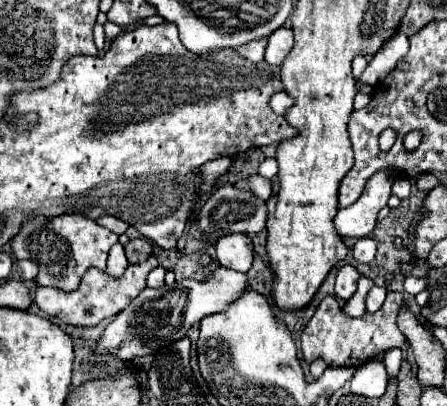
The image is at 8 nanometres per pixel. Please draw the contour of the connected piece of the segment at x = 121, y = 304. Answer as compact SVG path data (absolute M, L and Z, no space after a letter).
M152 255L144 263L128 265L128 269L126 269L126 273L122 277L112 277L112 275L108 275L104 271L88 269L74 293L66 293L62 289L54 289L54 287L38 287L34 301L40 307L40 311L44 311L50 317L58 317L60 321L64 321L68 325L94 327L100 321L118 315L134 297L138 297L138 293L144 291L146 277L154 267L158 267L158 259Z

